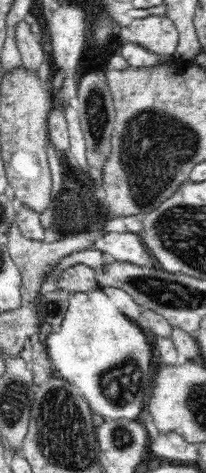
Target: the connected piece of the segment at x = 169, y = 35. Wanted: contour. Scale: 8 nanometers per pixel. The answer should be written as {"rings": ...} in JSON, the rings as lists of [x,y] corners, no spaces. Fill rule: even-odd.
{"rings":[[[148,16],[121,27],[118,37],[123,42],[142,46],[150,53],[172,58],[178,46],[179,32],[167,16]]]}

